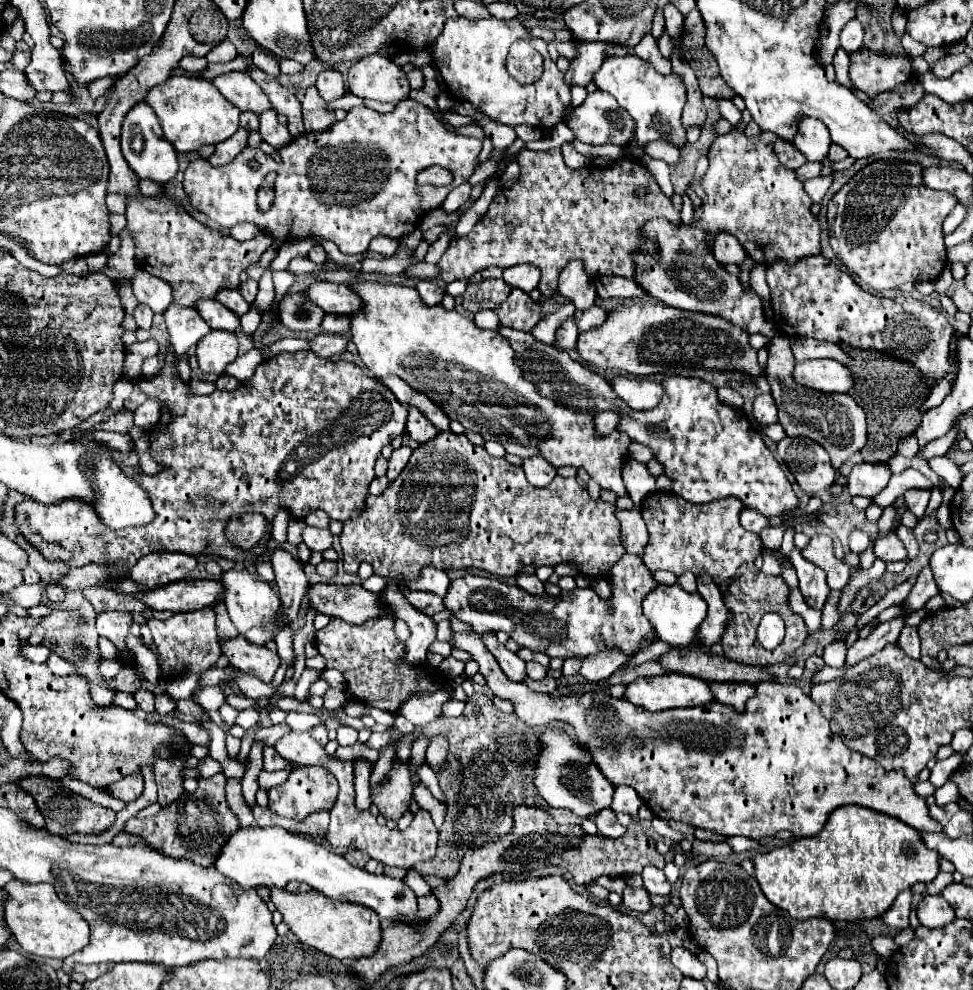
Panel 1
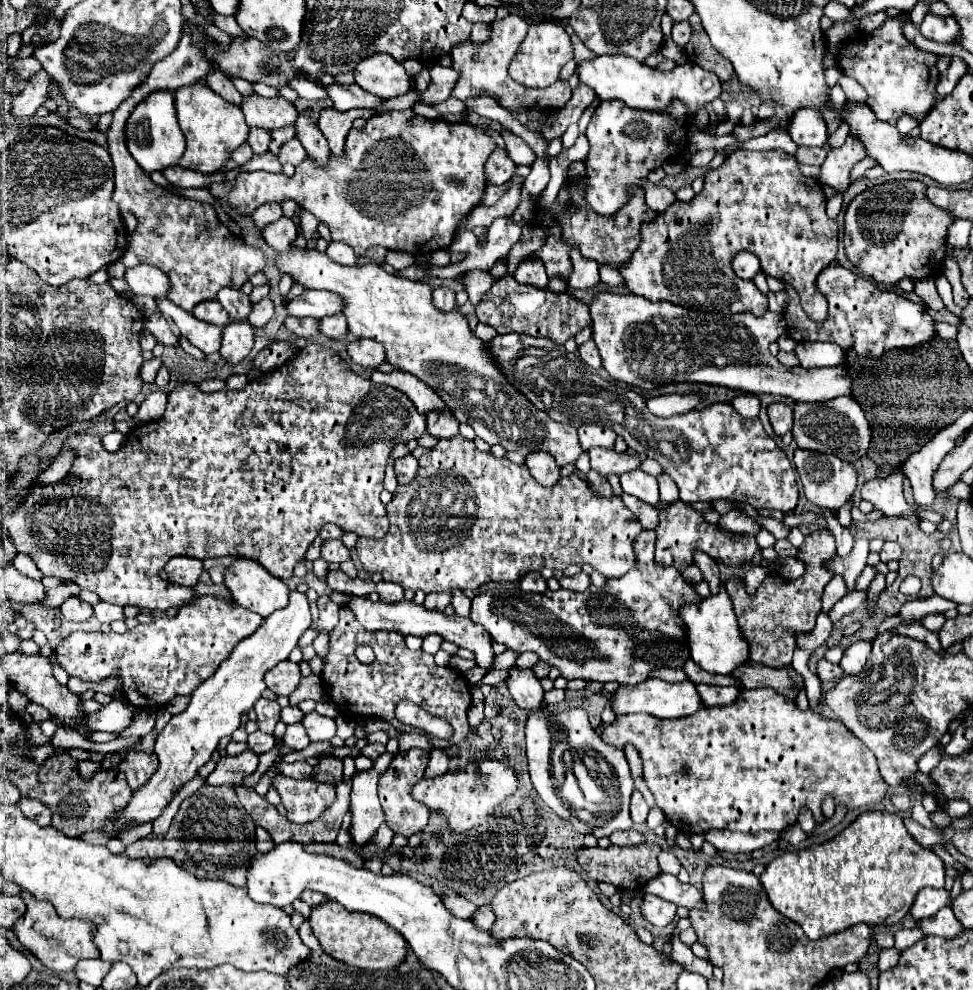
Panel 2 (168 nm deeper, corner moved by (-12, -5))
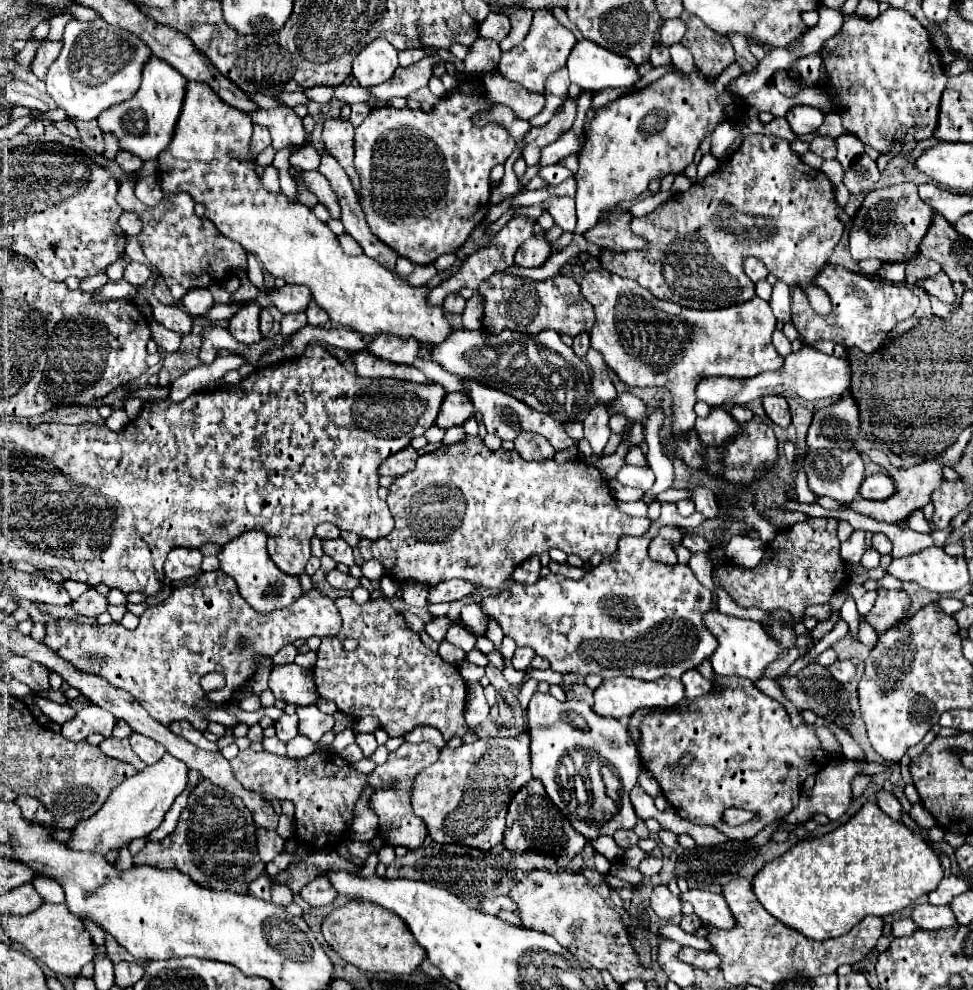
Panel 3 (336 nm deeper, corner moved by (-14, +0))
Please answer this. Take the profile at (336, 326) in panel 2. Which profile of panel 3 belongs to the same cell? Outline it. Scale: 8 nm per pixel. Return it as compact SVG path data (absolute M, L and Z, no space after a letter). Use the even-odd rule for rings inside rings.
M310 302L310 306L306 308L306 314L308 314L308 322L312 326L324 326L324 324L330 322L330 318L326 316L326 312L316 302Z

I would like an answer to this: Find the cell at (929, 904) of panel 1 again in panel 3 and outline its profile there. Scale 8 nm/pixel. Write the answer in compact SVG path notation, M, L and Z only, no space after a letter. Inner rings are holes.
M932 904L916 906L912 910L912 920L918 924L918 928L924 928L924 930L952 928L956 924L956 918L950 906L932 906Z

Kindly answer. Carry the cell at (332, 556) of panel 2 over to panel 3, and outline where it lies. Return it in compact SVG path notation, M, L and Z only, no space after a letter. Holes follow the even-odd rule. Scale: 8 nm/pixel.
M334 538L334 540L324 540L324 554L332 556L336 562L344 562L346 566L354 564L354 556L352 556L352 548L342 540L342 538Z

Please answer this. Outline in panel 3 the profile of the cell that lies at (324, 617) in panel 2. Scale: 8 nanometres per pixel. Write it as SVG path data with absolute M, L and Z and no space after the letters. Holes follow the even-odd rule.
M214 570L202 572L190 586L174 588L164 602L148 606L134 630L114 622L100 626L54 620L46 626L44 644L76 668L102 676L132 694L160 724L170 726L174 720L190 720L196 730L204 732L208 722L194 708L214 708L212 704L228 702L234 690L252 676L252 660L256 656L274 656L282 646L298 638L336 636L340 624L340 612L336 612L334 602L318 588L312 588L284 610L262 614L246 604L230 576ZM210 672L220 672L226 678L226 686L206 694L200 680Z

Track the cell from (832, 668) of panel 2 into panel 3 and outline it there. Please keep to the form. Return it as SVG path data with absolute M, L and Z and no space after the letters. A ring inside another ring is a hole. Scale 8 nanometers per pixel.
M836 660L832 666L828 666L828 670L830 670L832 678L838 682L848 682L856 674L856 666L850 660Z

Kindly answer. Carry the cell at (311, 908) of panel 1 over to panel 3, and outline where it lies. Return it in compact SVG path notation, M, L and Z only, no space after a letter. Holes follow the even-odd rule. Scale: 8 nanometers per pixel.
M348 902L332 910L322 920L322 936L342 960L366 972L410 974L426 956L424 948L420 948L420 944L412 940L412 932L408 932L408 926L398 920L396 914L390 914L378 904Z

